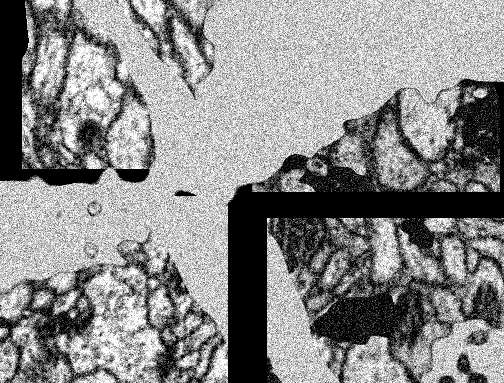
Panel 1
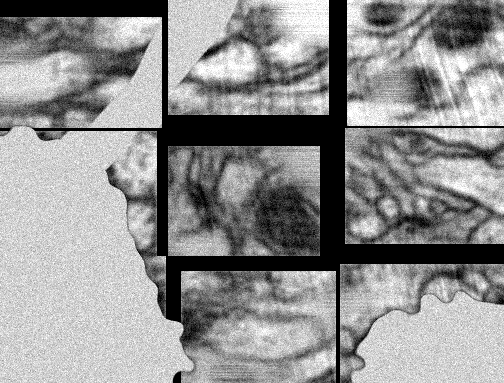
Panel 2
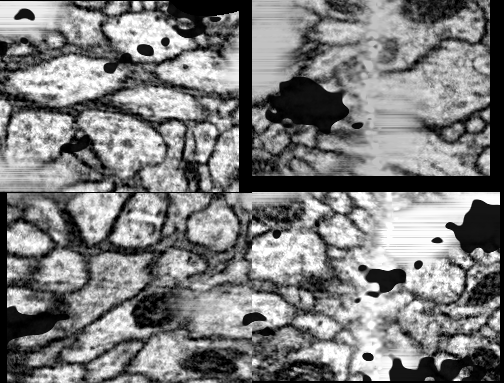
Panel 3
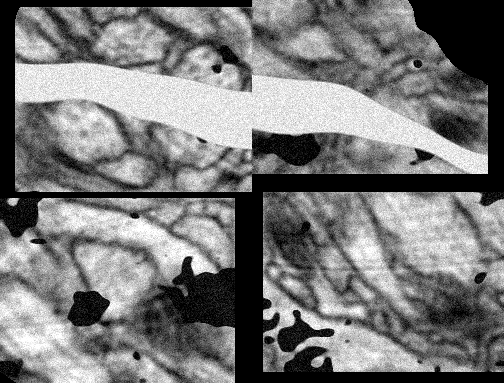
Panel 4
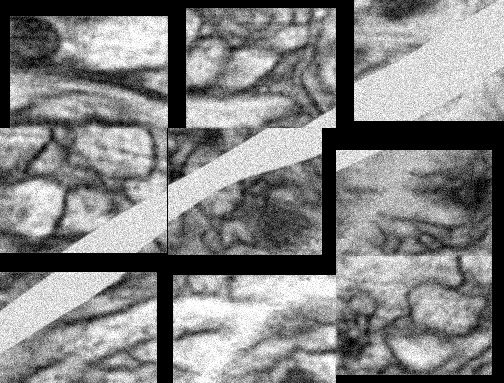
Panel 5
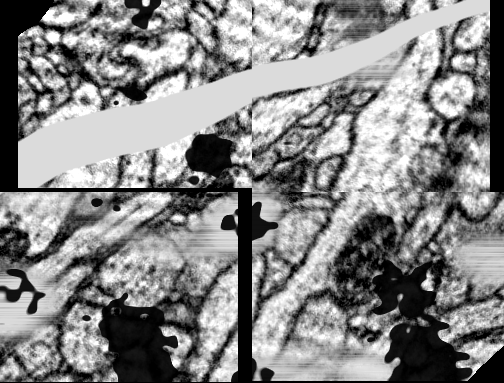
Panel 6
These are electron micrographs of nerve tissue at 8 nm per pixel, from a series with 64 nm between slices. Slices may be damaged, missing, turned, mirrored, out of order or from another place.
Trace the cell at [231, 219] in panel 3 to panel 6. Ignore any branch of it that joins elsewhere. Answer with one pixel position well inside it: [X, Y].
[279, 269]

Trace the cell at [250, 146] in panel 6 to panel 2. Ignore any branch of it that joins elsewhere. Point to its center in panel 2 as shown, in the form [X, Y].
[363, 164]

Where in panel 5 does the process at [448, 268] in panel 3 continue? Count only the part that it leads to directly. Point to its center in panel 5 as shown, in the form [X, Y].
[434, 306]

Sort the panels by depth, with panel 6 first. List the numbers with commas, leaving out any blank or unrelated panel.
6, 4, 5, 1, 2, 3

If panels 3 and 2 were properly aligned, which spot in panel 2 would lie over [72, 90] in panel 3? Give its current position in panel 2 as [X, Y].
[60, 86]

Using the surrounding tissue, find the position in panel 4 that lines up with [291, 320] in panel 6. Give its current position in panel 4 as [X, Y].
[125, 239]

